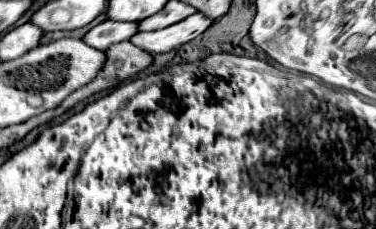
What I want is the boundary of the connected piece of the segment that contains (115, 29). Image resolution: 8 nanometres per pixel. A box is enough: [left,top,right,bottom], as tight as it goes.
[83,20,139,50]

